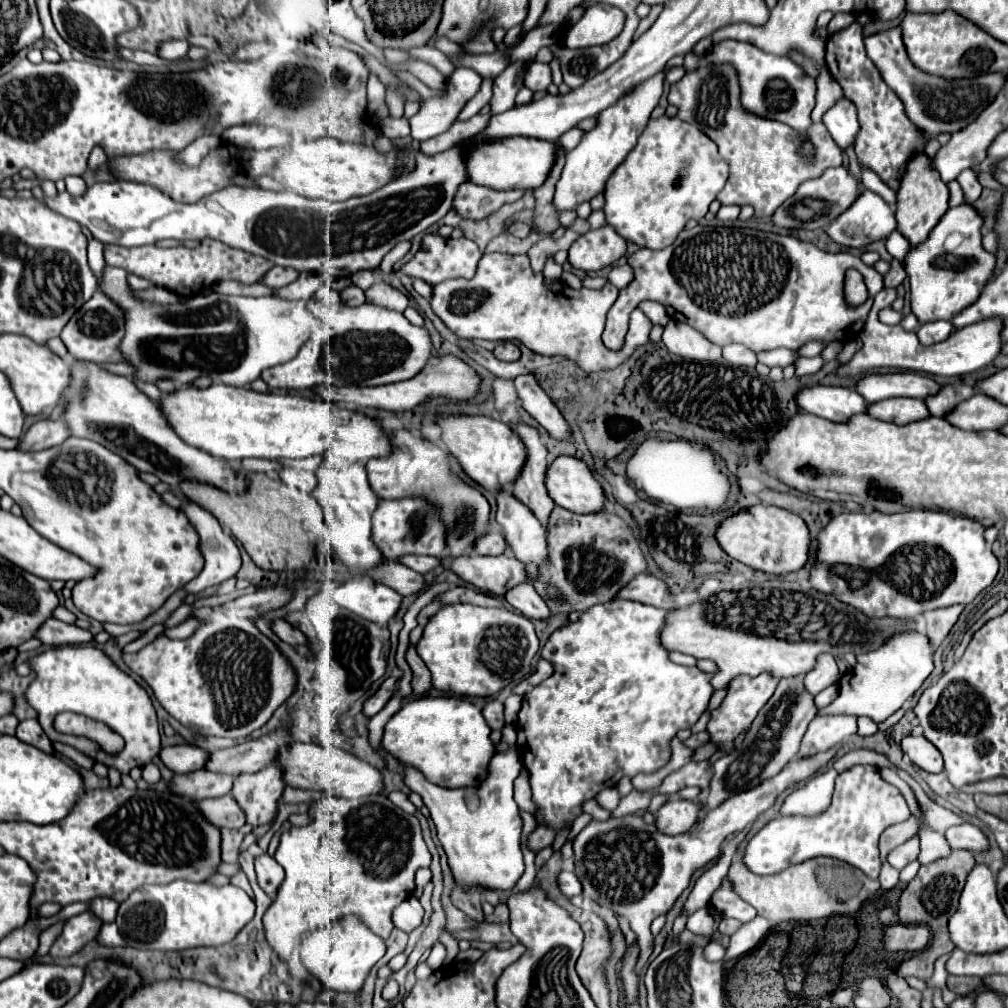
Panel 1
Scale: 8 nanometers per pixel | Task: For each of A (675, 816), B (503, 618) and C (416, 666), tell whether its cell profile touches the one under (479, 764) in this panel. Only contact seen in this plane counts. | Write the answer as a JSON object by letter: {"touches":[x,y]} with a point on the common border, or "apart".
{"A":"apart","B":{"touches":[454,695]},"C":{"touches":[421,695]}}

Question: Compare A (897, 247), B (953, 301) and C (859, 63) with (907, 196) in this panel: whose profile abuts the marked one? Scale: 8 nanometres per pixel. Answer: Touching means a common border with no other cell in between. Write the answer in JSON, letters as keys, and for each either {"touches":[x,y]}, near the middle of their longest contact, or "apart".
{"A":{"touches":[904,236]},"B":{"touches":[931,229]},"C":{"touches":[905,167]}}

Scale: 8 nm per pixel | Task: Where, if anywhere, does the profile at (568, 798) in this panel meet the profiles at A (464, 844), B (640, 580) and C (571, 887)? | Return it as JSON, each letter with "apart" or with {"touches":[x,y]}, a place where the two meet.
{"A":{"touches":[520,756]},"B":{"touches":[642,602]},"C":"apart"}

